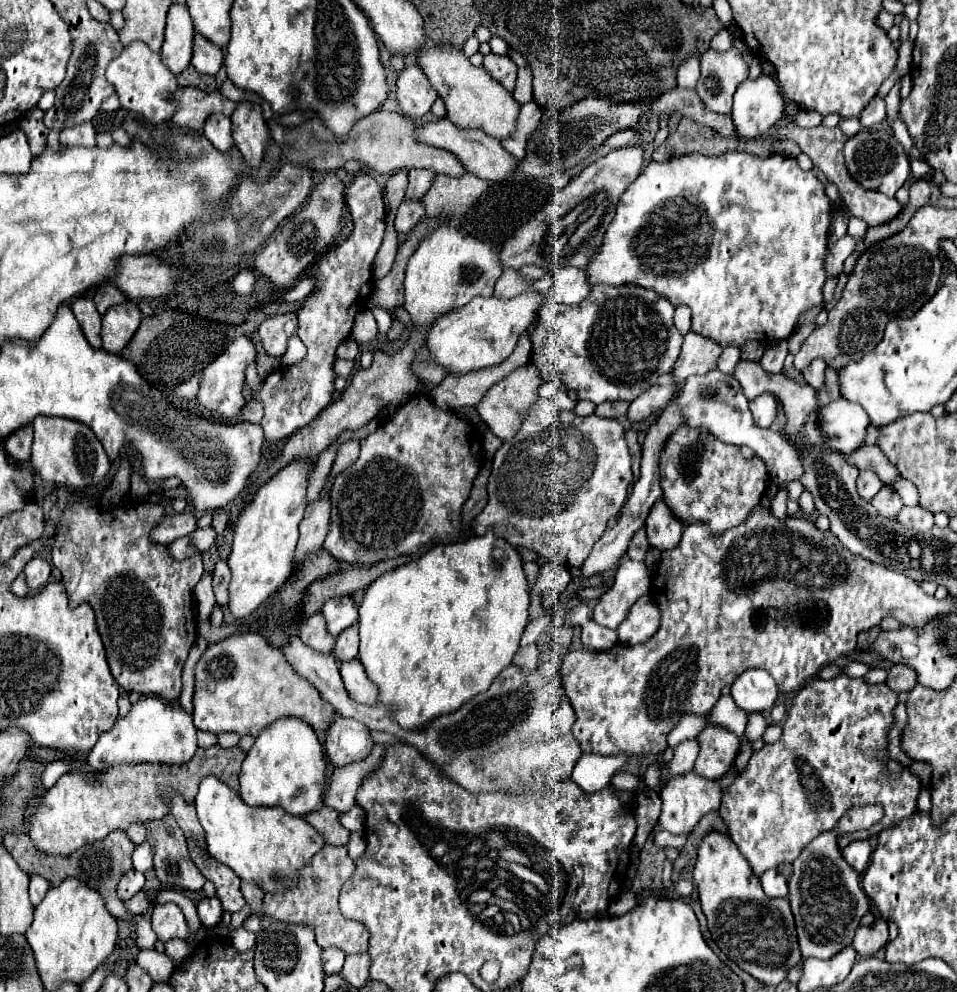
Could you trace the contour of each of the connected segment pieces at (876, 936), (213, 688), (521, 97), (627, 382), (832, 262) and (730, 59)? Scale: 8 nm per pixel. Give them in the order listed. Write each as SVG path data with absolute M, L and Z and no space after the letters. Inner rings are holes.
M876 917L872 925L858 927L852 947L862 957L872 957L880 947L884 947L888 941L888 923L882 917Z
M240 631L240 633L234 633L232 637L226 637L224 641L208 645L208 649L204 651L204 655L200 657L200 661L194 667L192 703L194 703L192 717L194 717L196 729L210 731L216 735L226 733L226 731L236 731L240 735L256 737L272 721L292 715L292 717L306 721L320 737L324 737L324 731L336 717L334 709L328 707L328 703L324 699L320 699L316 689L308 681L304 681L300 675L296 675L292 665L286 661L284 653L276 647L268 647L266 641L262 637L258 637L258 633L254 633L254 631Z
M510 51L508 57L518 65L518 81L516 81L516 89L514 89L514 97L518 103L528 103L534 99L534 89L532 89L532 71L528 67L528 63L524 61L524 57L516 51Z
M594 285L592 293L588 293L588 297L580 303L580 305L560 305L560 303L546 303L540 313L538 313L538 321L532 329L532 355L530 355L530 363L538 369L542 383L548 383L550 379L560 379L568 389L576 391L578 399L590 399L592 403L604 403L604 401L628 401L632 403L636 397L640 397L650 385L656 383L656 379L662 373L672 371L672 365L676 363L678 355L680 355L680 347L682 347L682 335L676 329L674 321L674 307L668 299L660 297L658 293L638 287L638 285L620 285L620 287L612 287L612 285Z
M844 235L836 245L832 245L832 247L828 249L828 257L826 257L826 269L828 269L828 273L840 275L842 265L844 265L844 259L856 249L858 241L860 241L860 237Z
M736 49L714 51L700 55L700 81L696 93L716 113L728 115L732 111L732 95L740 83L748 79L748 65Z

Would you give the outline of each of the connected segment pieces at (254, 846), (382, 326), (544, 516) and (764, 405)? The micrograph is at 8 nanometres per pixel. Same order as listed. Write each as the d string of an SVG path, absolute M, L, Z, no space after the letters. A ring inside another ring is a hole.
M206 775L196 795L198 821L206 833L208 853L222 865L230 867L240 879L256 881L264 891L278 893L296 883L300 865L306 865L326 843L306 819L292 817L284 809L260 809L242 801L216 775Z
M368 301L368 305L366 305L366 307L368 307L368 309L372 309L372 313L374 313L376 321L378 321L378 329L380 329L380 337L384 337L384 335L388 333L388 329L392 327L392 317L390 317L388 313L384 313L382 309L374 307L374 303L372 303L372 301Z
M538 399L530 405L516 435L494 455L488 479L490 499L472 521L472 533L482 537L486 529L492 529L512 547L526 547L546 561L562 561L574 569L588 557L592 545L606 531L608 521L620 513L628 497L628 485L632 485L630 453L624 441L624 427L616 419L602 419L598 415L580 417L574 411L554 407L550 399Z
M764 393L750 403L750 411L752 411L758 427L770 427L776 413L778 413L778 405L776 405L776 399L770 393Z

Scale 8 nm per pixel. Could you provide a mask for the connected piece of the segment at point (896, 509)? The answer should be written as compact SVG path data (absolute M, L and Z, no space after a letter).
M884 485L884 487L872 497L870 503L872 503L872 507L874 507L882 517L888 517L888 519L894 519L896 513L900 513L900 509L904 507L900 495L898 495L892 487L888 487L888 485Z

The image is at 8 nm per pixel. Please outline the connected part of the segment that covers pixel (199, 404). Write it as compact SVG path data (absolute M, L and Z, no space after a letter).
M236 337L224 353L220 353L204 371L200 377L200 389L194 397L194 409L192 405L188 407L188 411L192 413L200 413L206 419L232 419L234 415L240 413L242 405L244 405L244 397L242 397L242 385L244 385L244 371L246 365L256 357L256 349L254 345L246 339L246 337Z

